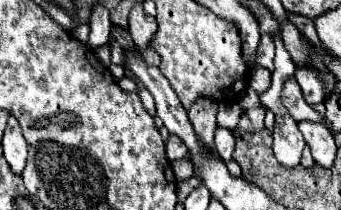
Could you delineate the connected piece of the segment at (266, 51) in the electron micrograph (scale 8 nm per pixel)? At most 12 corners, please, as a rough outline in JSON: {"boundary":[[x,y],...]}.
{"boundary":[[269,35],[261,37],[257,65],[275,71],[275,45]]}

